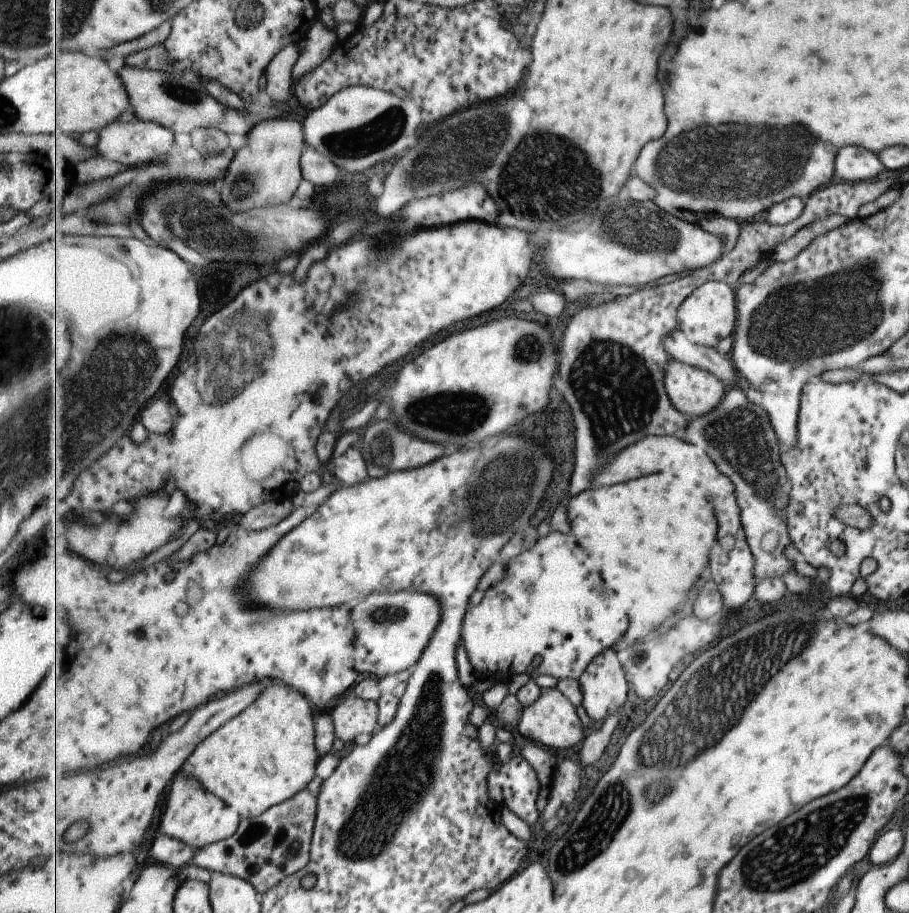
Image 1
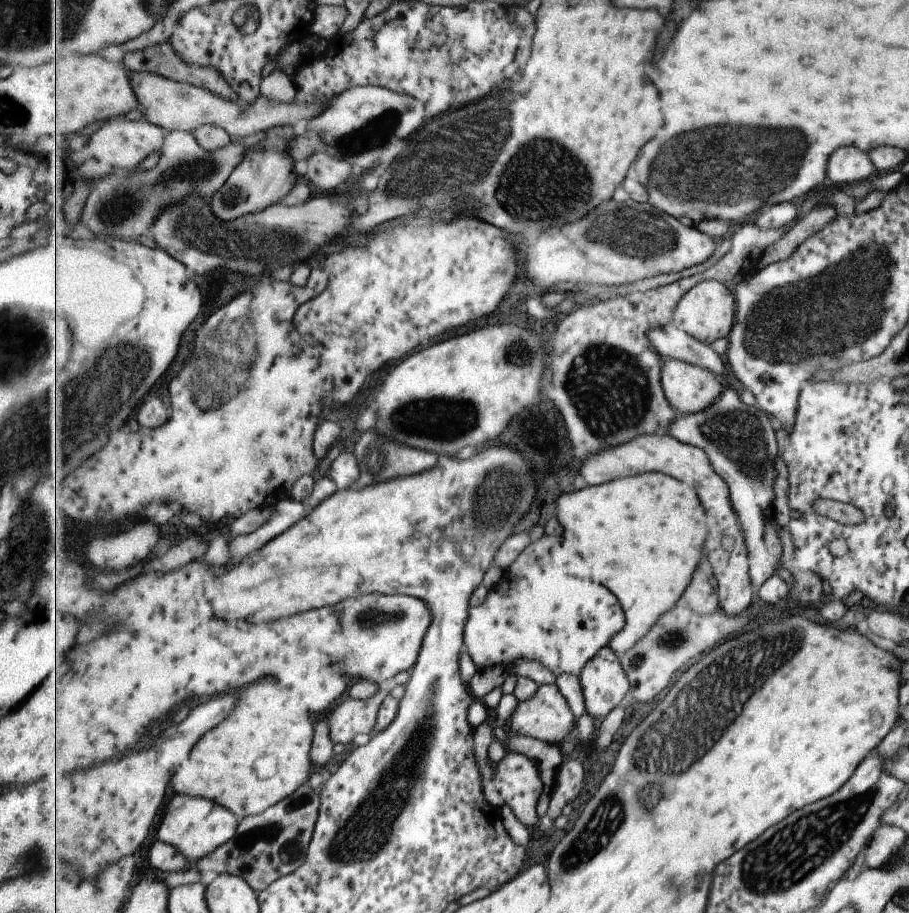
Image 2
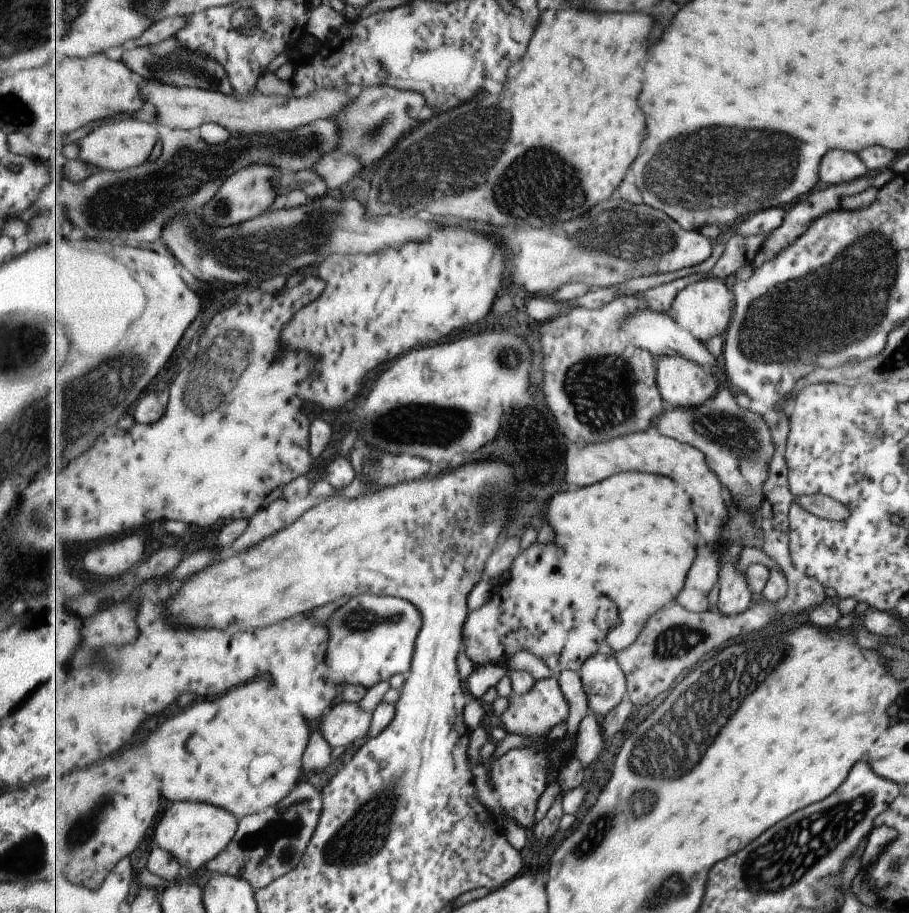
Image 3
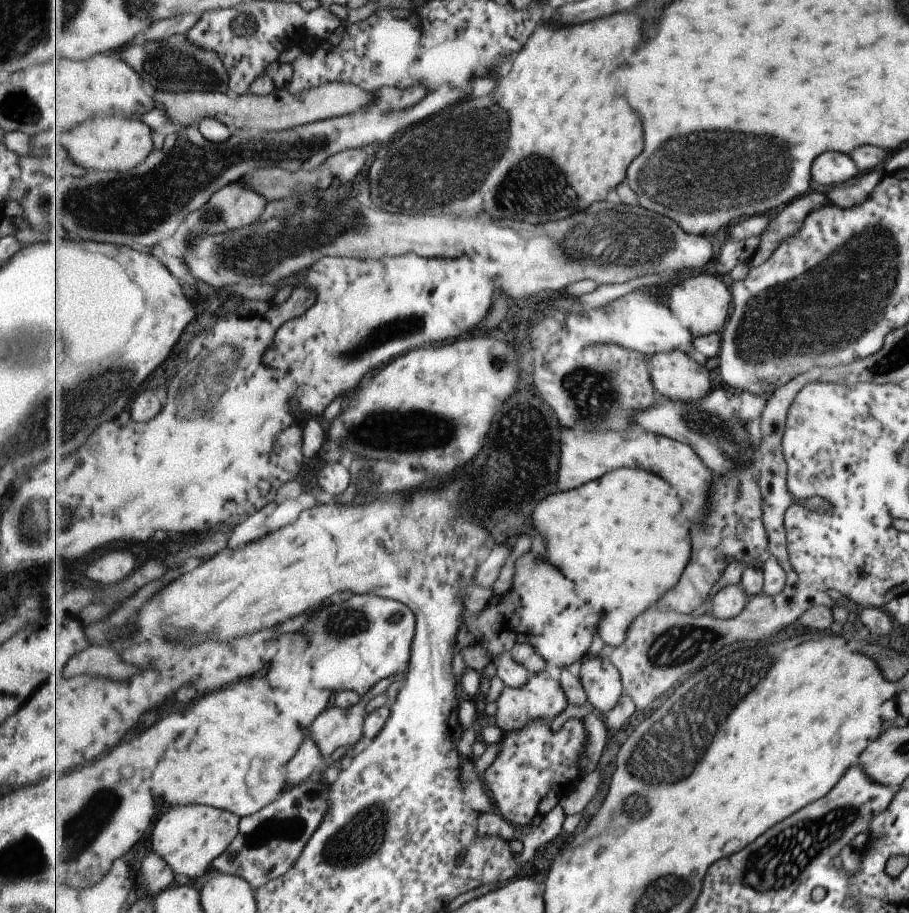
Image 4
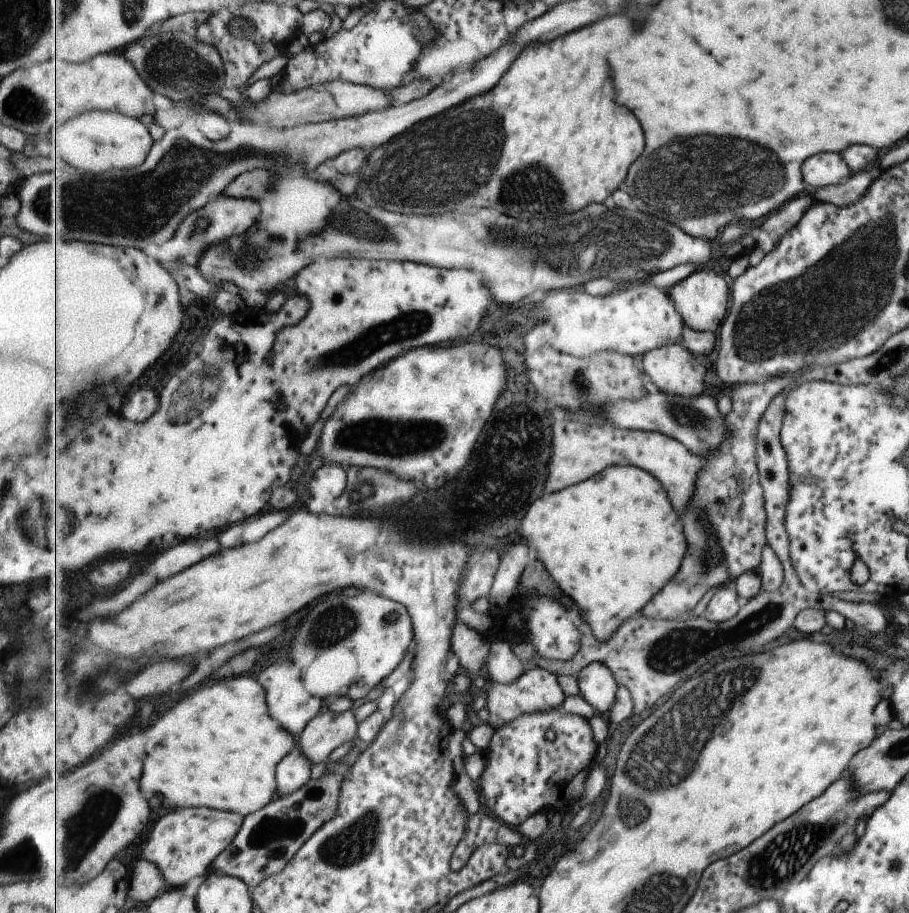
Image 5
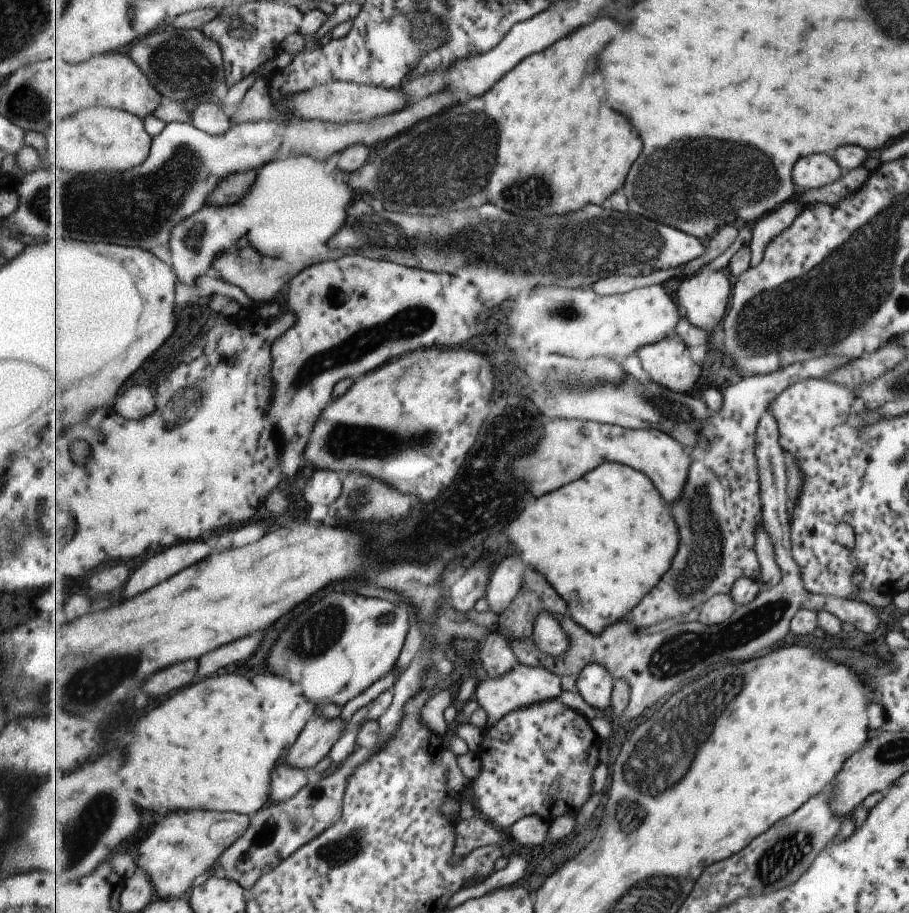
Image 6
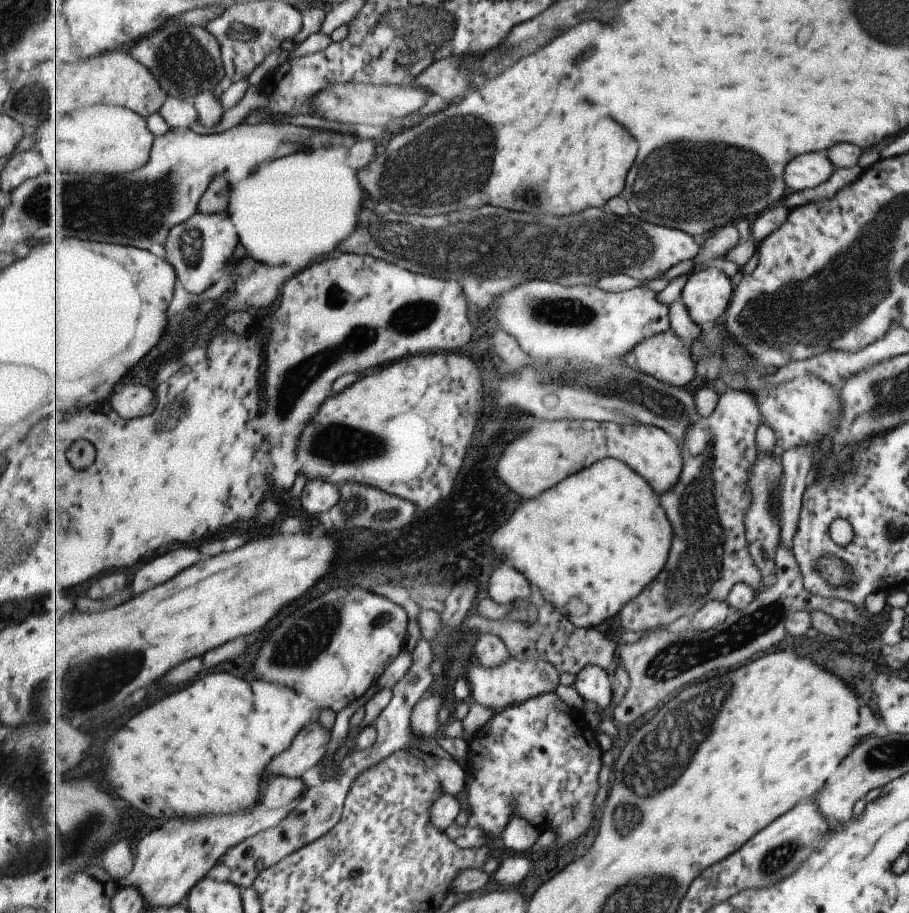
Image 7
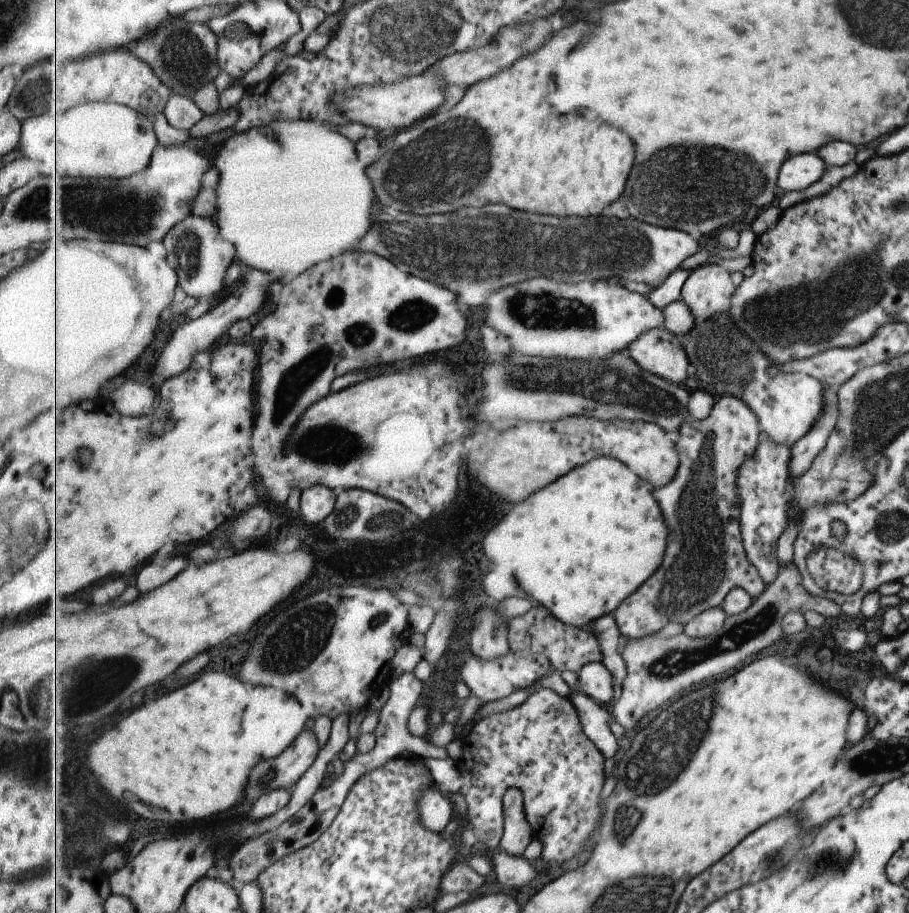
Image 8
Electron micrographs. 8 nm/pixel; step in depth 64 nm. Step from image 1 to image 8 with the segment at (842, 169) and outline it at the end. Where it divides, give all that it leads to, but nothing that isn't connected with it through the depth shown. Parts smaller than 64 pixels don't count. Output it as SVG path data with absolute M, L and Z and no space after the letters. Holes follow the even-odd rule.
M815 154L791 156L785 162L785 166L781 166L779 186L785 193L805 190L813 186L813 182L817 182L825 170L827 170L825 162Z

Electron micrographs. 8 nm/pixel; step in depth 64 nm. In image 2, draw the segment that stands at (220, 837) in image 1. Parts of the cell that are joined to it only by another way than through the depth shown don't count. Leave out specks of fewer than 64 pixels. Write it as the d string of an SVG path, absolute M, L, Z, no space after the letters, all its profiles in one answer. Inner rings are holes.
M175 796L163 816L163 822L158 828L157 838L171 846L177 846L185 854L185 858L194 866L194 862L213 854L215 850L227 844L237 834L237 818L223 806L207 800L207 798L189 798L189 796Z

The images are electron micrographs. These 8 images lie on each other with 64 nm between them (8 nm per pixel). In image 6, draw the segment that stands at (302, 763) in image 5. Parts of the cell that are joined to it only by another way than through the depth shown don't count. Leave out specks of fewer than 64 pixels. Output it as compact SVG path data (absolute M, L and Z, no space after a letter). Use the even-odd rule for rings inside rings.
M287 762L277 763L277 770L273 772L273 784L271 784L271 800L275 804L283 804L291 800L295 794L299 794L307 786L306 770L293 768Z

